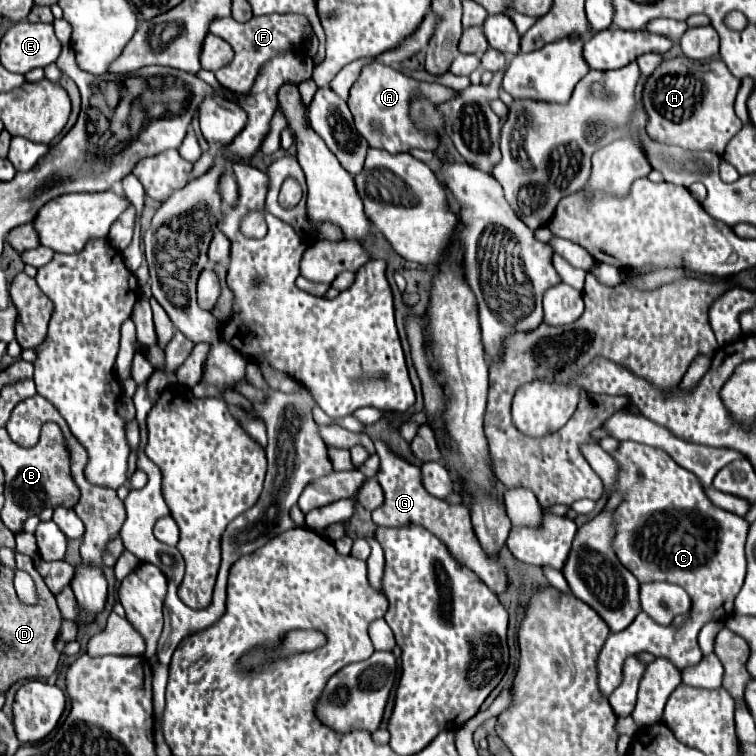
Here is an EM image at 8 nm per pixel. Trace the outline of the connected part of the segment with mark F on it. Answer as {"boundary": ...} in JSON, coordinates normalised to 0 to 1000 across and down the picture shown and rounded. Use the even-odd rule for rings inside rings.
{"boundary":[[[349,20],[349,22],[333,22],[325,30],[315,30],[307,22],[296,22],[296,25],[283,25],[278,33],[278,44],[294,49],[296,54],[302,54],[310,65],[310,81],[294,91],[288,91],[286,104],[288,110],[312,123],[312,126],[328,126],[339,110],[339,102],[344,99],[344,91],[362,78],[370,70],[399,70],[402,62],[402,46],[410,36],[410,25],[405,20]]]}

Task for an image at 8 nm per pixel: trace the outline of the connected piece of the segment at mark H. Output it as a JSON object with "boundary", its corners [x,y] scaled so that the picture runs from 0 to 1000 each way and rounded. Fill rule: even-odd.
{"boundary":[[[894,75],[878,81],[852,118],[852,144],[860,155],[854,173],[865,187],[878,192],[958,205],[963,187],[981,171],[981,160],[971,149],[976,118],[979,104],[966,99],[966,91],[955,78],[926,83]]]}

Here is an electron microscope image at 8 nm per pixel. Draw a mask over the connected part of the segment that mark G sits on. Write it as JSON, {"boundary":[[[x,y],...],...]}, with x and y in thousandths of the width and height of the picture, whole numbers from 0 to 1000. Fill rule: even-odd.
{"boundary":[[[505,581],[495,583],[497,599],[503,602],[503,623],[497,628],[500,639],[508,647],[508,668],[492,679],[492,689],[500,697],[537,697],[537,694],[556,694],[566,700],[571,708],[577,708],[593,729],[606,739],[606,745],[624,753],[656,787],[664,787],[672,782],[672,758],[661,739],[656,734],[643,734],[638,729],[638,721],[632,718],[632,710],[624,702],[622,692],[622,676],[616,668],[598,668],[579,657],[571,657],[558,644],[558,626],[556,618],[545,615],[526,599],[521,599]]]}

